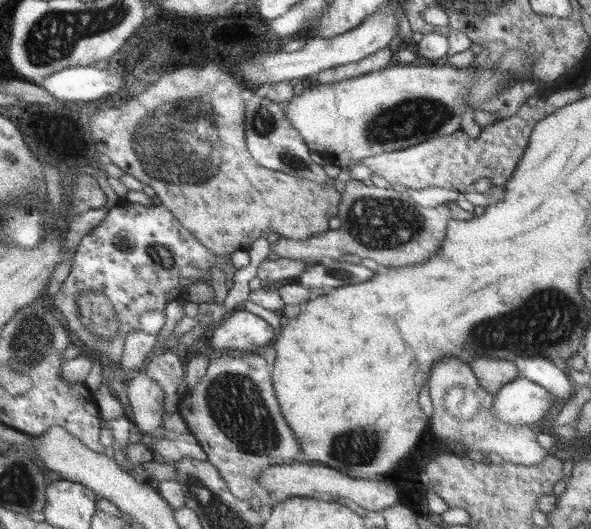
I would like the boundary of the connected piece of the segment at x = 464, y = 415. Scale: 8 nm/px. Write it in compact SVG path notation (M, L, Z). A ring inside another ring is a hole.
M443 358L437 362L431 372L427 385L433 403L433 414L429 419L429 433L433 433L441 441L457 441L465 449L467 455L474 461L489 455L491 451L500 455L505 462L517 465L535 465L545 456L552 455L537 443L540 430L533 425L509 425L495 419L493 410L493 395L487 393L469 364L457 358Z

